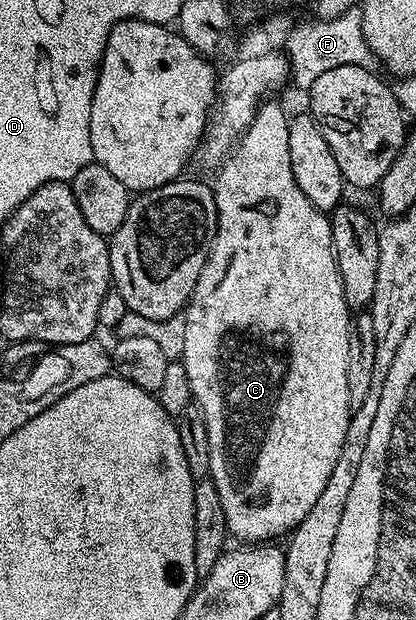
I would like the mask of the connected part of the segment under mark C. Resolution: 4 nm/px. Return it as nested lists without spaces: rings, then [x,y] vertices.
[[[273,102],[261,104],[253,115],[253,121],[233,145],[233,151],[226,156],[225,163],[216,169],[217,181],[212,181],[211,187],[217,207],[217,237],[209,251],[209,260],[199,274],[193,297],[185,306],[185,333],[181,336],[179,356],[179,363],[187,370],[187,382],[191,382],[193,404],[200,408],[203,422],[207,422],[207,443],[211,445],[208,479],[212,480],[215,490],[219,490],[229,536],[253,540],[249,542],[276,541],[276,536],[284,537],[292,533],[293,529],[299,526],[299,522],[307,518],[311,506],[315,506],[319,494],[323,494],[323,486],[327,486],[331,470],[335,470],[335,462],[343,446],[343,434],[347,434],[351,415],[347,394],[351,309],[343,298],[343,282],[339,278],[333,253],[333,225],[326,213],[307,202],[303,190],[299,190],[299,185],[295,183],[295,174],[291,174],[291,146],[287,146],[290,117],[285,116],[279,105],[269,103]]]

